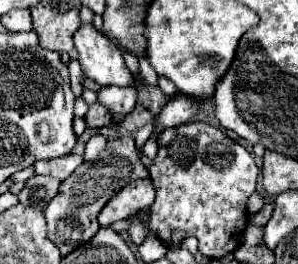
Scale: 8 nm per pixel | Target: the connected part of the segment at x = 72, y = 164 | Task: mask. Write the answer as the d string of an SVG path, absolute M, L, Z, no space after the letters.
M69 153L65 157L57 157L57 159L35 163L35 173L39 173L39 175L51 175L51 177L55 177L59 181L65 181L81 163L83 163L81 155Z

